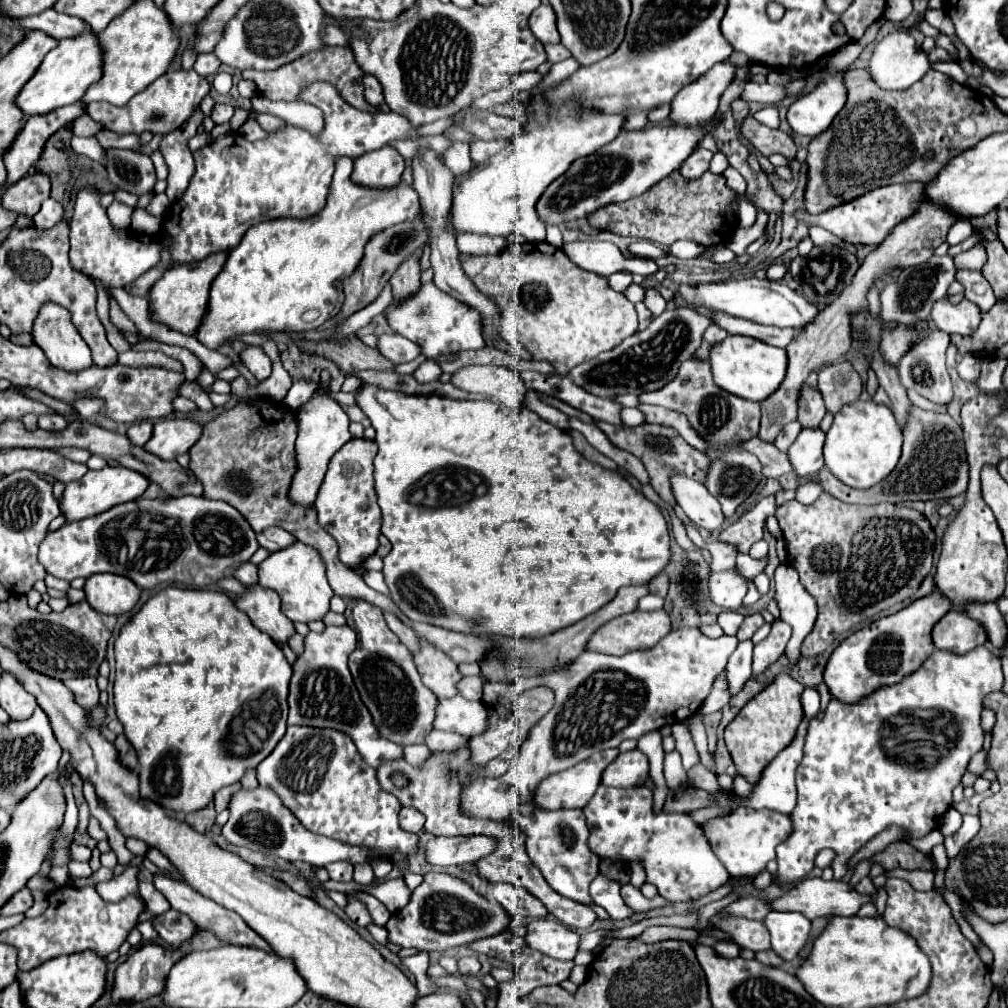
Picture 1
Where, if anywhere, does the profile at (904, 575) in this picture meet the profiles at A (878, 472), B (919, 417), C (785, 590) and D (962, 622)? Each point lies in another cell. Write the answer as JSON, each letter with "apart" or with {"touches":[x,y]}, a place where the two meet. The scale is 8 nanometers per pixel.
{"A":"apart","B":{"touches":[858,504]},"C":{"touches":[812,596]},"D":"apart"}

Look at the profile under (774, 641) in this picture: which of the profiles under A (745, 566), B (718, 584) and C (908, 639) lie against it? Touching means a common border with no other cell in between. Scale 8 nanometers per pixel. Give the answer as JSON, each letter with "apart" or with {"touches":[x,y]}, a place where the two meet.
{"A":"apart","B":"apart","C":"apart"}

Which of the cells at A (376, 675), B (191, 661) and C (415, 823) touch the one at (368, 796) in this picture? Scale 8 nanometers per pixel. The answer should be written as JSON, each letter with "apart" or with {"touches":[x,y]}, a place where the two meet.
{"A":"apart","B":{"touches":[273,750]},"C":{"touches":[400,825]}}

